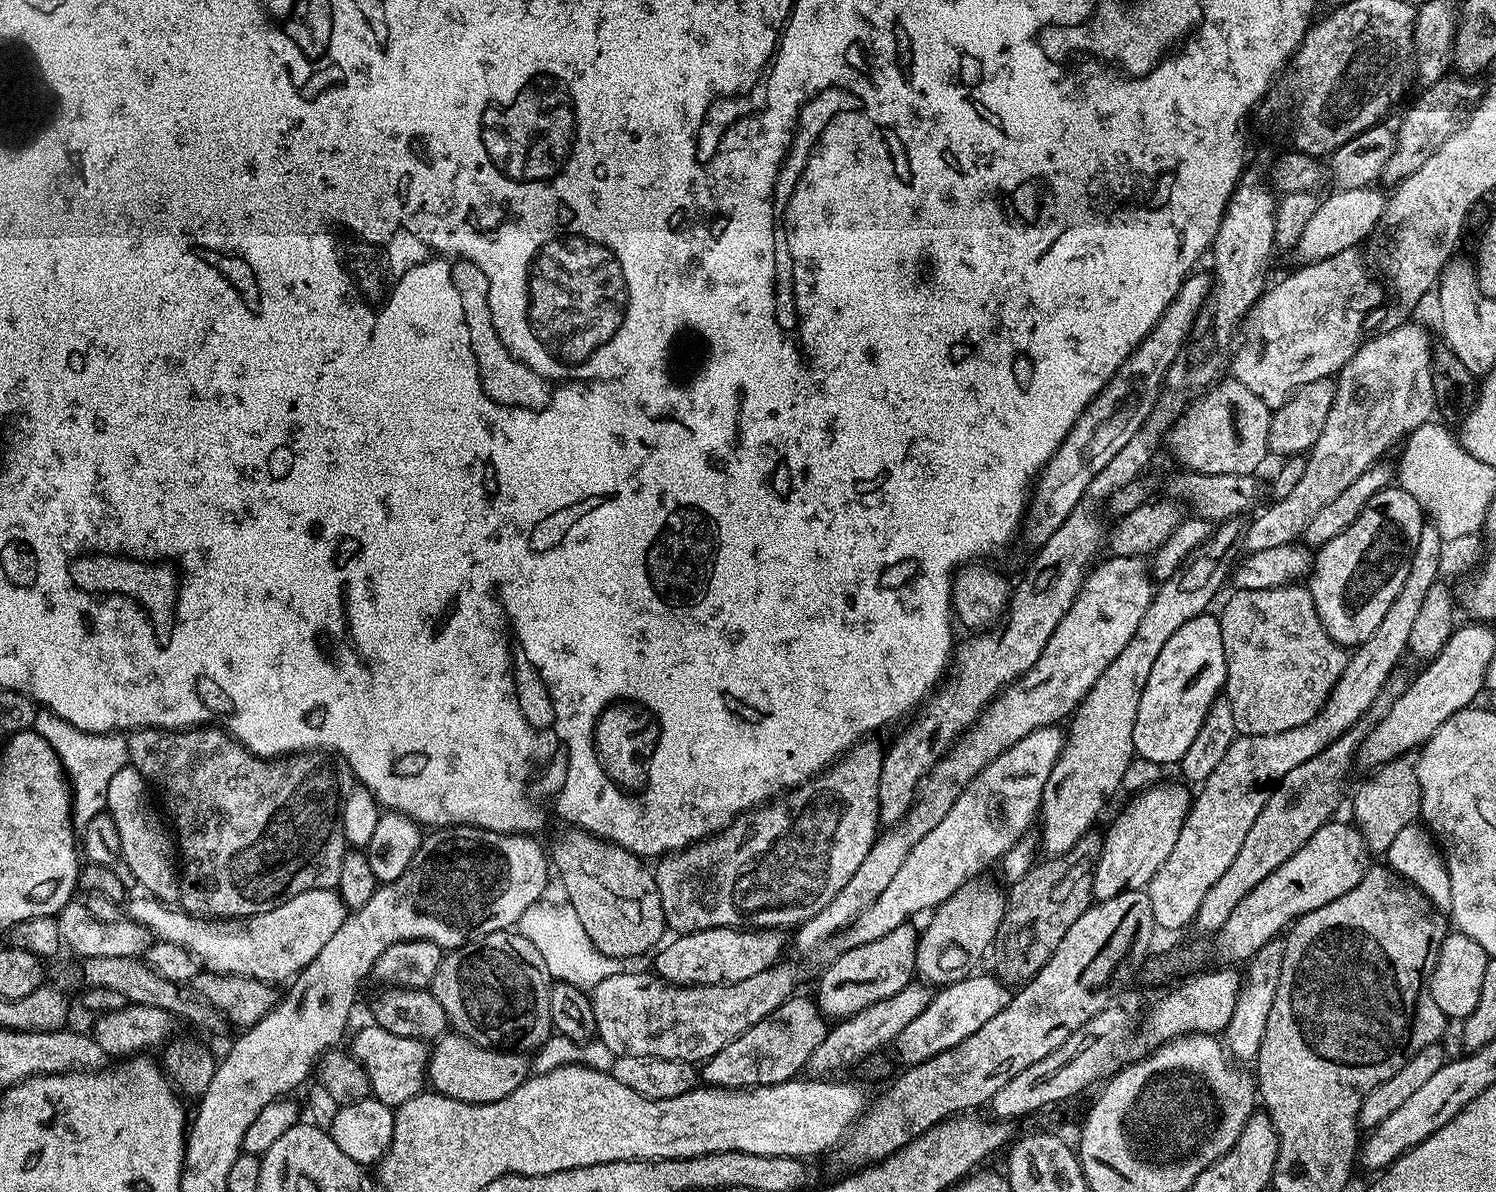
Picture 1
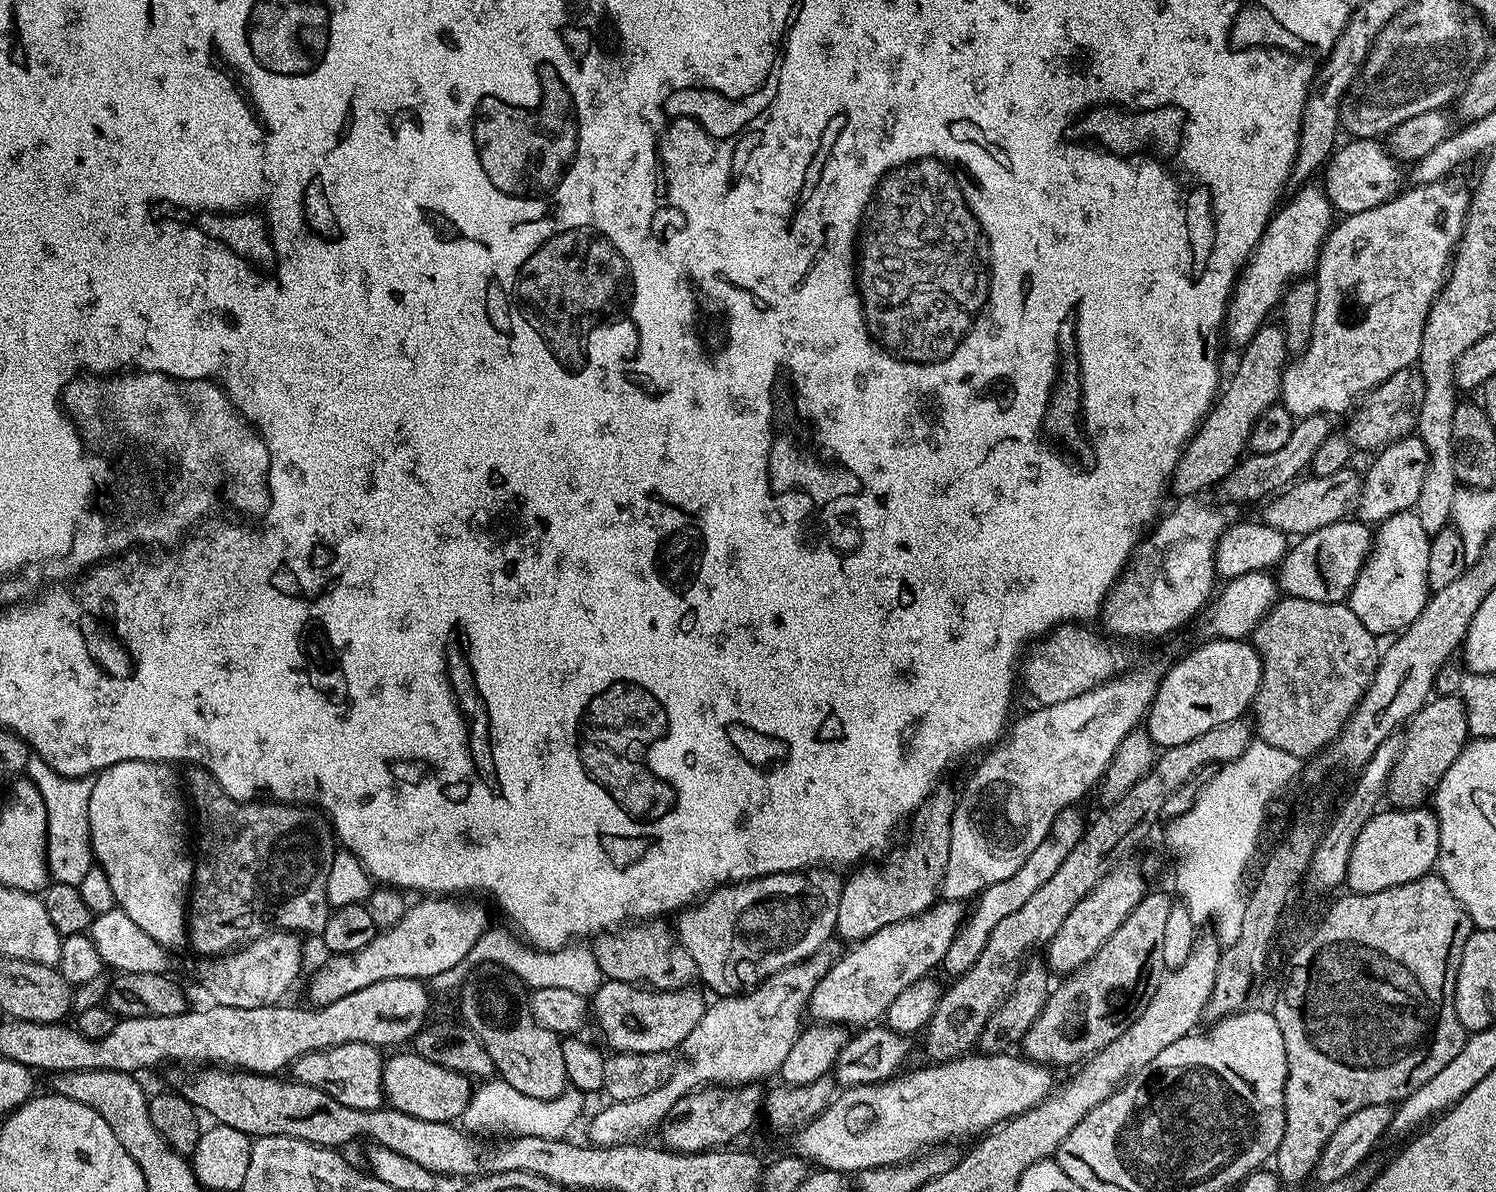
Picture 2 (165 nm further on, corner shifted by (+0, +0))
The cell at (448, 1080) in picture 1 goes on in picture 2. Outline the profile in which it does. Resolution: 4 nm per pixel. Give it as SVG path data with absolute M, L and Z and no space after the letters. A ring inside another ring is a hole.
M400 1050L397 1056L388 1056L384 1062L384 1098L391 1107L402 1110L402 1114L410 1114L414 1118L422 1118L426 1122L456 1122L463 1117L466 1106L474 1091L474 1084L461 1072L448 1070L438 1066L438 1062L430 1062L422 1058L415 1050Z

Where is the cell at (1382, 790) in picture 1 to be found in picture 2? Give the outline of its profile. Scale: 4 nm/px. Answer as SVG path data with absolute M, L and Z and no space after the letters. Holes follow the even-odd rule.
M1437 695L1435 698L1429 699L1428 703L1422 706L1422 710L1418 710L1412 715L1403 732L1404 736L1402 735L1399 756L1394 762L1392 772L1389 774L1386 796L1388 800L1392 799L1396 803L1393 805L1397 809L1423 808L1433 799L1440 776L1446 774L1446 770L1450 770L1454 758L1458 758L1458 754L1470 739L1464 704L1459 695Z

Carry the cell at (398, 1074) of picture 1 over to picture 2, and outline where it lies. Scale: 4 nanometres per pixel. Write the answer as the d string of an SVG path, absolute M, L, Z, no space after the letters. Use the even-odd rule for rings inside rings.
M350 1042L326 1048L322 1052L311 1052L300 1056L295 1064L291 1065L290 1076L297 1084L314 1086L330 1094L330 1098L342 1102L342 1106L369 1112L385 1103L384 1083L382 1082L384 1062L385 1057L381 1049L374 1047L373 1044Z

